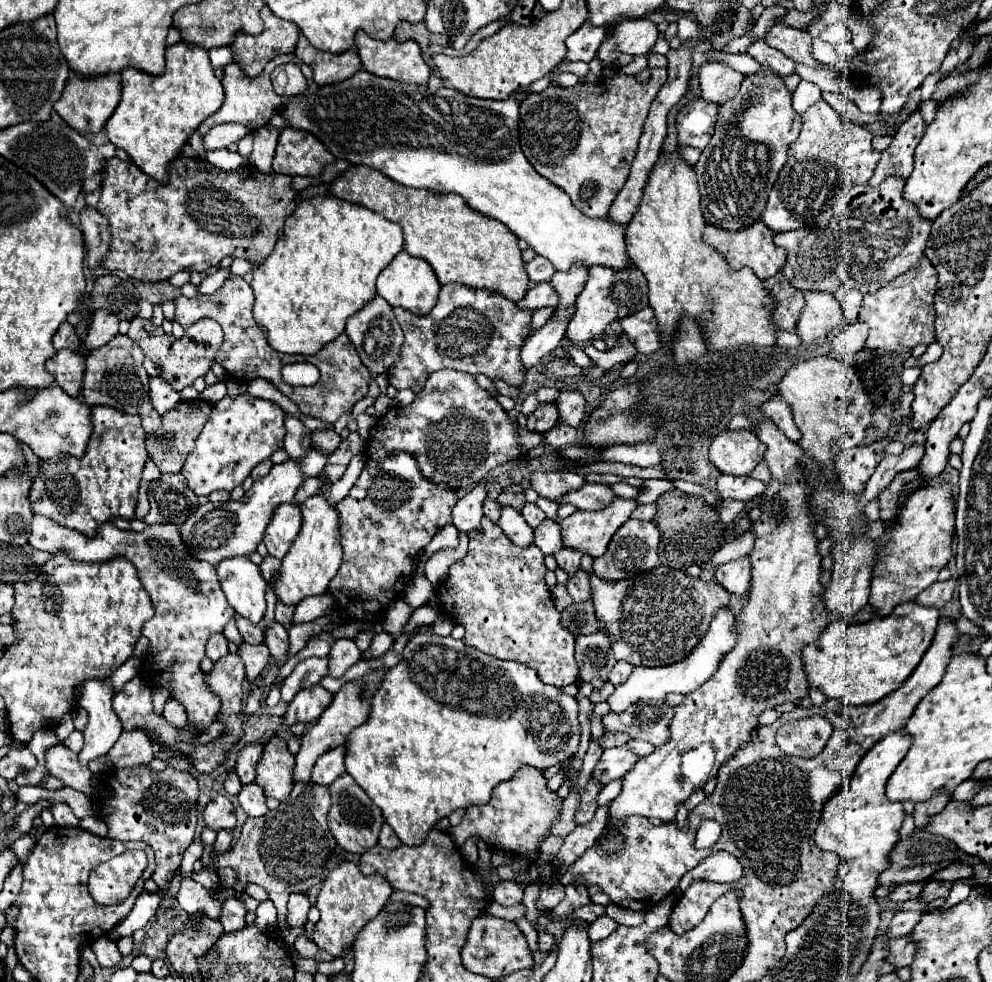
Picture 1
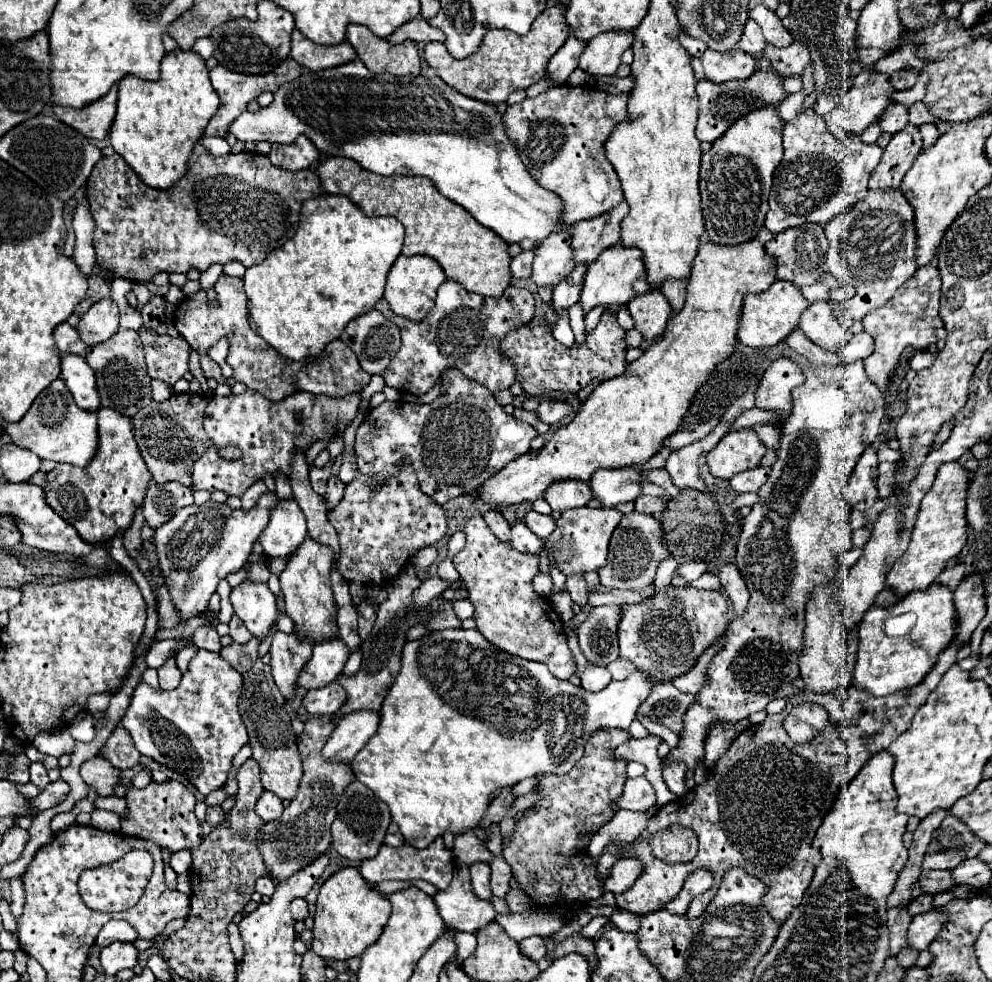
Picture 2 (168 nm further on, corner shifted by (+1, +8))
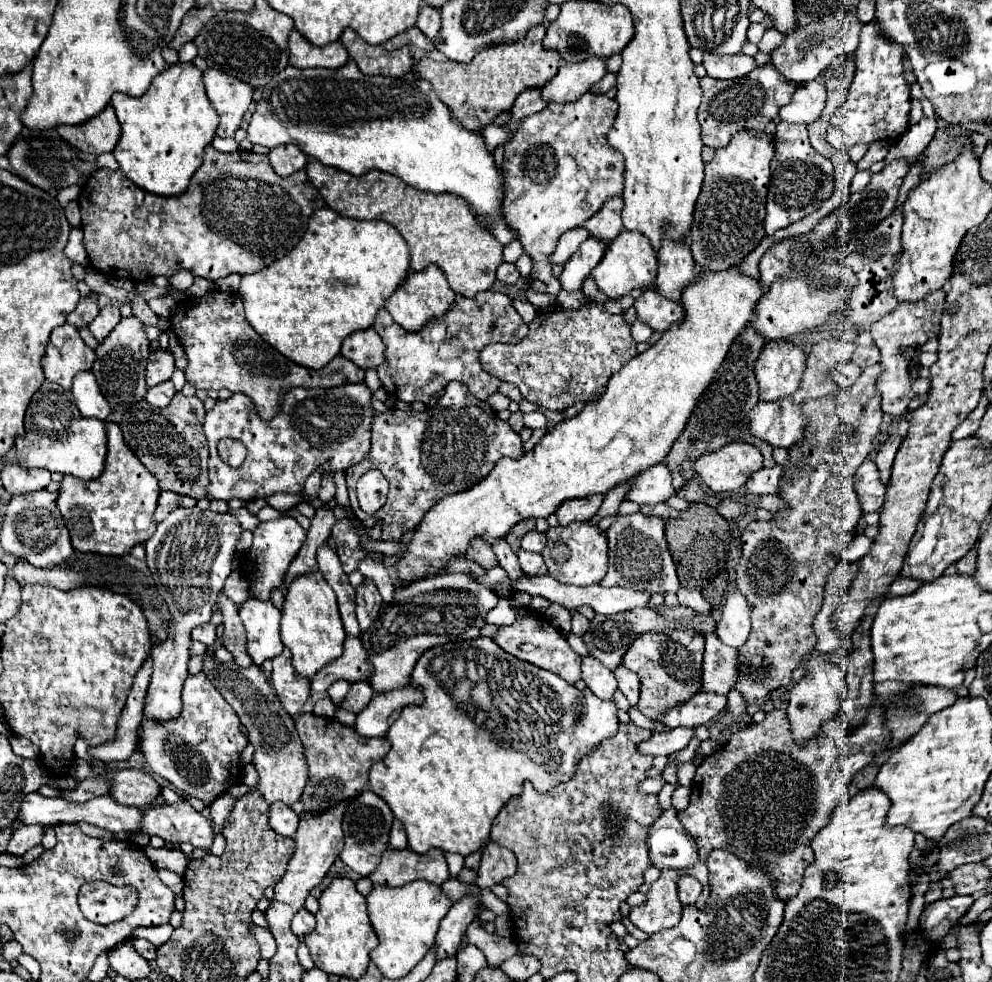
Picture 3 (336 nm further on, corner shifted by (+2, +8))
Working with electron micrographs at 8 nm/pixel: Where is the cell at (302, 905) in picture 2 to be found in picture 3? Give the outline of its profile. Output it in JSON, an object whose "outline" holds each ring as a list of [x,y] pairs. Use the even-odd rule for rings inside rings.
{"outline":[[[300,909],[292,919],[292,931],[294,935],[306,935],[316,927],[316,919],[308,909]]]}

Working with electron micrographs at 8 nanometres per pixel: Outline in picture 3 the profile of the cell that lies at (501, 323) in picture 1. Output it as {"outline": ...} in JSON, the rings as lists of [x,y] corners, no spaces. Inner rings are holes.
{"outline":[[[482,291],[476,297],[456,295],[452,307],[442,317],[426,323],[416,333],[408,333],[394,323],[386,309],[378,311],[372,327],[386,341],[386,363],[376,367],[382,387],[388,391],[388,395],[394,395],[406,403],[428,403],[436,391],[442,391],[448,385],[448,381],[464,383],[472,395],[478,395],[478,399],[486,401],[498,391],[502,381],[482,369],[478,361],[480,351],[488,343],[520,341],[528,333],[528,325],[514,309],[512,297],[498,291]]]}

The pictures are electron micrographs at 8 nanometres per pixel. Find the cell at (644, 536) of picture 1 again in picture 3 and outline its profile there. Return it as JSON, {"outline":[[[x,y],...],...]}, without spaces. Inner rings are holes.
{"outline":[[[632,513],[632,515],[618,515],[616,521],[608,529],[608,573],[600,581],[602,587],[626,587],[636,591],[650,591],[650,593],[668,593],[678,591],[680,581],[676,575],[674,561],[668,553],[668,545],[664,539],[664,521],[658,517]]]}

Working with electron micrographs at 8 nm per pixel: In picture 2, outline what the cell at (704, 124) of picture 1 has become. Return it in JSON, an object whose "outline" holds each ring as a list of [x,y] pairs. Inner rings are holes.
{"outline":[[[755,71],[747,79],[737,79],[737,81],[727,81],[727,83],[709,83],[707,79],[701,79],[697,83],[697,97],[699,97],[699,119],[697,119],[697,139],[713,143],[719,139],[735,119],[741,119],[753,109],[767,107],[767,105],[779,105],[785,101],[789,93],[783,89],[783,77],[777,75],[777,71]]]}

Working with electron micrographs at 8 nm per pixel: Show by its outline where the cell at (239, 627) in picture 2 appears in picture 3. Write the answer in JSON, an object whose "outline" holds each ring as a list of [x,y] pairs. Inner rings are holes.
{"outline":[[[230,599],[222,601],[222,625],[224,625],[224,635],[222,635],[224,647],[234,655],[240,667],[250,667],[254,661],[246,653],[246,643],[248,643],[246,631],[242,627],[242,621],[238,619],[236,605]]]}

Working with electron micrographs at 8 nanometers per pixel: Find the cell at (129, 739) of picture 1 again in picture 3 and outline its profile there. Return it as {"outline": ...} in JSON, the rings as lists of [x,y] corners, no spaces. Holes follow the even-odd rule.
{"outline":[[[148,657],[144,661],[144,665],[140,667],[140,671],[136,673],[134,679],[134,687],[128,695],[128,701],[120,713],[118,719],[118,729],[116,729],[116,737],[108,743],[102,743],[98,747],[90,747],[88,755],[94,761],[126,761],[138,747],[138,727],[142,723],[142,715],[144,715],[144,697],[148,691],[148,683],[150,683],[150,675],[152,675],[152,659]]]}

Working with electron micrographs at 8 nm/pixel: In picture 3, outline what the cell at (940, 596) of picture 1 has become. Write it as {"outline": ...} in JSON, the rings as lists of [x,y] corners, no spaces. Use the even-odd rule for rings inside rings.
{"outline":[[[976,549],[968,551],[958,563],[956,563],[956,569],[960,575],[972,575],[974,573],[974,567],[976,567]]]}

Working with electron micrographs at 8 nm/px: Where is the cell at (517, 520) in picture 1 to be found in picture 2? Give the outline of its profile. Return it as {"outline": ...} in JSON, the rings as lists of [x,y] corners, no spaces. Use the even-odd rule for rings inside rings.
{"outline":[[[515,523],[511,527],[511,547],[521,553],[539,555],[543,551],[543,541],[527,529],[525,523]]]}

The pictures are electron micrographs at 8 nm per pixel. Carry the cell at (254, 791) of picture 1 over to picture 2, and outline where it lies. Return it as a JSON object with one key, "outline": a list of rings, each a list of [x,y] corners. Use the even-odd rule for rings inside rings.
{"outline":[[[265,791],[255,805],[255,811],[263,821],[275,821],[279,819],[279,815],[283,815],[283,801],[271,791]]]}

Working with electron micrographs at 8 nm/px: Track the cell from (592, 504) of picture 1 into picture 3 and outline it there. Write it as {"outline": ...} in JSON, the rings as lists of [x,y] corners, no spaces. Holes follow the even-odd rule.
{"outline":[[[658,463],[630,479],[626,499],[636,501],[638,505],[654,505],[666,501],[670,495],[674,495],[670,471],[664,467],[664,463]]]}

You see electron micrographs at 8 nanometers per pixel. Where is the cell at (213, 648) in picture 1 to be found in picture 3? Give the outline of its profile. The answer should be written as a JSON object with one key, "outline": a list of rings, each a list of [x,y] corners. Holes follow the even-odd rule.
{"outline":[[[206,623],[206,625],[202,625],[202,627],[196,627],[194,631],[192,631],[192,639],[196,639],[196,641],[202,641],[204,645],[214,645],[214,641],[216,641],[216,627],[212,625],[212,623]]]}

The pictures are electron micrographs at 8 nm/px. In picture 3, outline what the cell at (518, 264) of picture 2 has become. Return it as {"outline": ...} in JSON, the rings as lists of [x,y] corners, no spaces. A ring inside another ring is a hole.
{"outline":[[[502,263],[502,265],[498,267],[496,275],[498,275],[498,279],[500,279],[502,283],[508,283],[508,285],[514,285],[514,283],[520,279],[520,271],[518,271],[518,267],[516,267],[514,263]]]}

